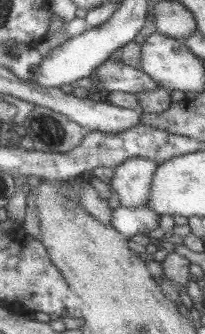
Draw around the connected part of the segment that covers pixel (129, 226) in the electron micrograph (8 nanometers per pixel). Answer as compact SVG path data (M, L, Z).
M120 206L112 211L112 223L126 238L148 234L160 227L160 214L150 207Z

